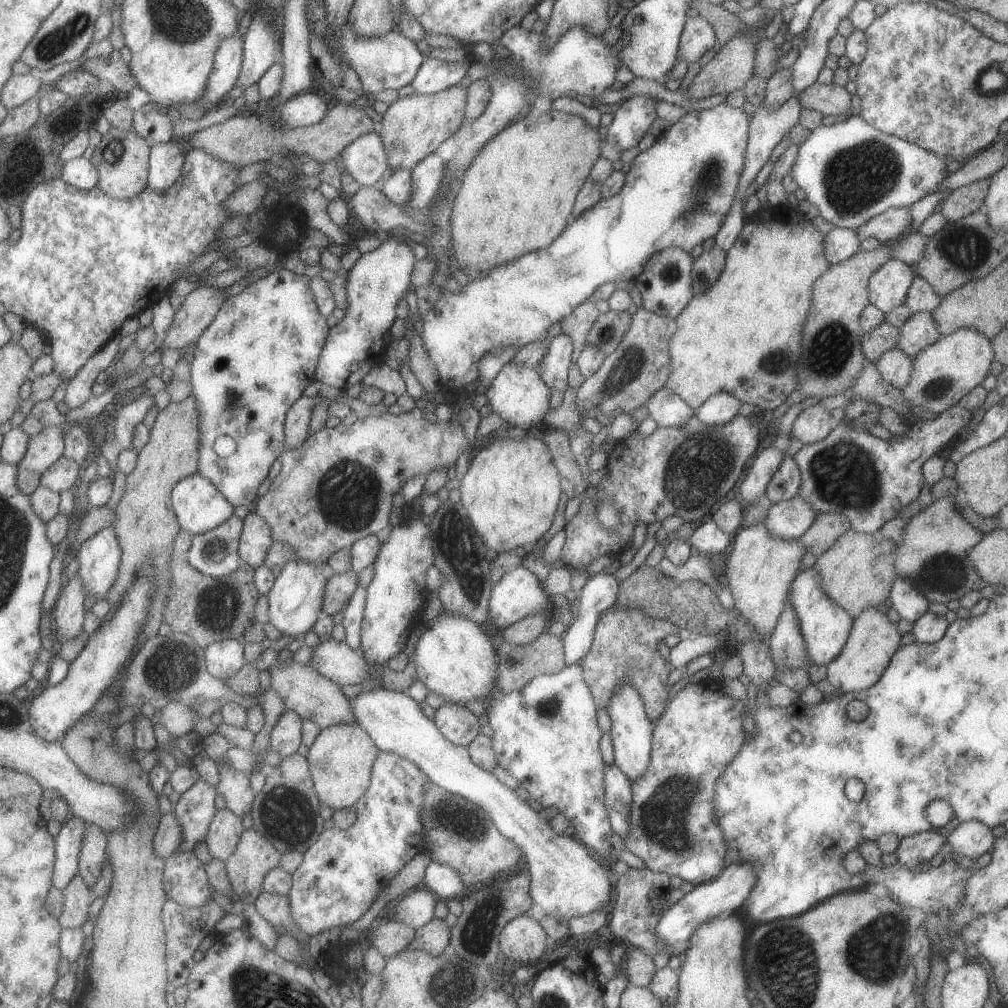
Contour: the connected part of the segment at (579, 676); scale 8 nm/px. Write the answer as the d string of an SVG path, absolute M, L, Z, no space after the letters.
M578 662L578 664L572 664L572 666L566 667L562 672L550 673L537 676L524 690L518 692L512 692L512 694L504 694L502 689L495 691L494 698L489 700L487 711L489 714L489 724L494 730L494 750L496 750L496 756L498 756L498 762L503 767L506 767L510 772L513 772L516 778L520 778L522 787L526 788L532 799L540 802L544 807L556 806L566 817L568 817L575 827L574 835L580 838L582 842L586 842L586 848L596 852L606 858L612 850L612 830L613 826L610 826L610 820L608 820L609 812L606 810L605 805L605 772L604 762L602 762L602 754L600 754L600 736L602 736L602 730L598 726L598 718L596 718L596 704L594 704L594 695L590 694L589 683L586 680L586 670L584 668L584 662Z

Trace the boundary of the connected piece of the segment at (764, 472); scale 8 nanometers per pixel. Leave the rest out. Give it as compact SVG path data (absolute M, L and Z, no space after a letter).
M773 447L762 450L753 466L748 469L748 474L740 486L742 499L750 505L751 502L757 502L762 496L766 495L768 484L771 477L780 468L785 454Z

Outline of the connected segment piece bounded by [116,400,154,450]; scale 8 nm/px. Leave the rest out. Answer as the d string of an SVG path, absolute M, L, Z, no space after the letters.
M140 400L134 401L134 404L128 404L119 411L117 416L116 436L118 437L123 450L136 449L136 433L140 423L146 420L150 414L150 409L154 406L142 406Z

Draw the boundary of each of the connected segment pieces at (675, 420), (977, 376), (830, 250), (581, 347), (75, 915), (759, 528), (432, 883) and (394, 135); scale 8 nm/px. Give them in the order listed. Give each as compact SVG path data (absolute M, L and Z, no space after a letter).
M661 388L646 402L650 417L657 422L657 426L676 427L684 426L694 411L670 388Z
M960 328L923 348L913 360L912 378L903 388L904 400L910 407L922 406L940 414L957 405L965 394L984 381L995 358L990 338L980 334L976 328Z
M832 228L824 237L824 254L828 262L835 265L860 252L861 241L855 230Z
M590 298L582 306L579 306L574 314L565 318L561 323L563 332L570 334L570 338L576 344L575 363L579 362L582 353L586 350L586 338L599 314L600 312L596 308L596 300Z
M80 874L65 888L66 912L60 919L64 929L78 929L90 920L90 908L98 897L94 890L88 886L86 879Z
M763 521L741 528L733 537L726 559L725 585L731 590L735 609L756 628L758 636L768 641L780 620L786 601L789 599L790 586L798 576L806 546L801 538L782 540L776 538Z
M432 860L426 870L424 878L425 887L432 889L445 902L453 898L463 900L468 894L474 891L462 882L460 872L448 864L440 864Z
M456 84L438 94L420 94L398 98L384 115L380 131L390 156L392 171L413 170L427 156L438 152L438 148L450 140L466 122L469 103L469 88Z

